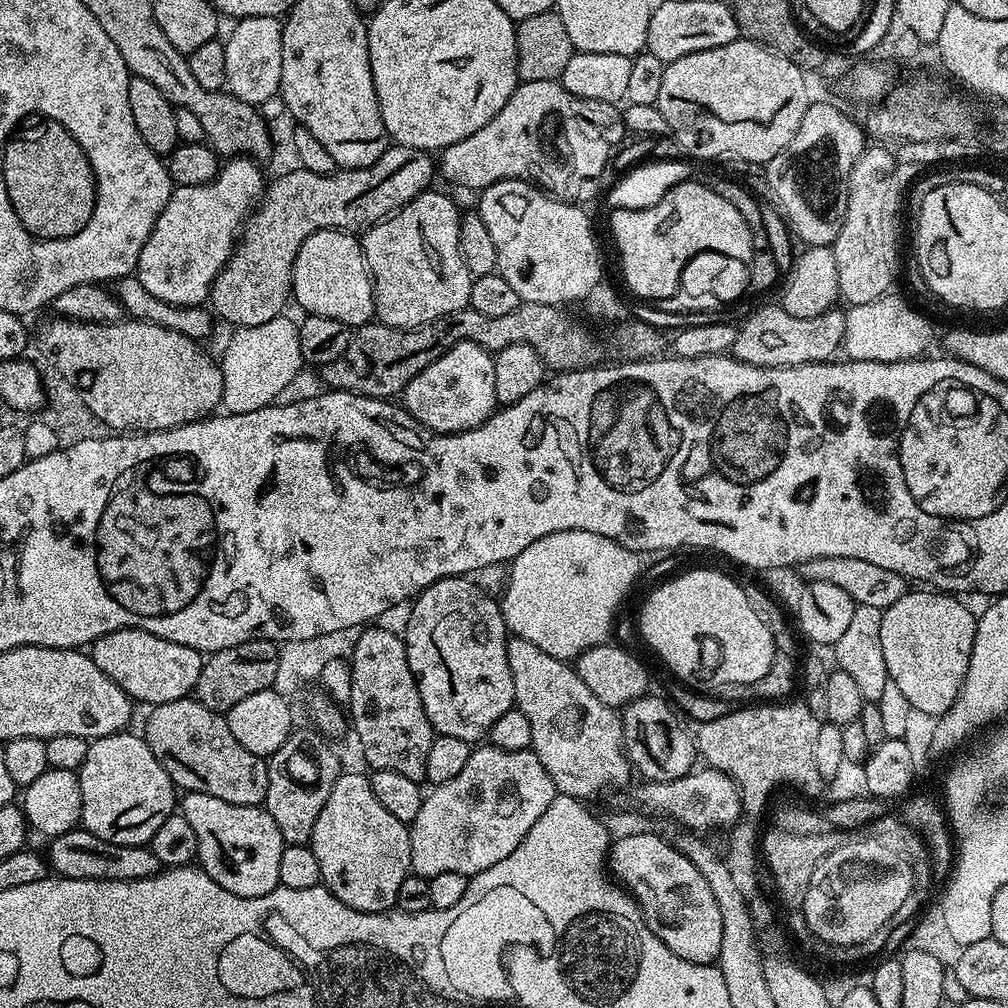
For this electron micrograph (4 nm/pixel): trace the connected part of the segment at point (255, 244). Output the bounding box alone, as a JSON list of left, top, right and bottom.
[210,144,438,328]

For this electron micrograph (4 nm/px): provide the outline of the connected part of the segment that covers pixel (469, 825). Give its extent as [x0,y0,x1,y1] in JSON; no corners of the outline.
[409,746,558,880]

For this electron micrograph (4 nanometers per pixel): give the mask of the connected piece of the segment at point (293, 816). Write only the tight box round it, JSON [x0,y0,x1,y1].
[262,730,342,845]

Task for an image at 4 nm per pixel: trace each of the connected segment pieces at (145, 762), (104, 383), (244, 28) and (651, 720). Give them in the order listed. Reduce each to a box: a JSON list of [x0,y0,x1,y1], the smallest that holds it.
[[78,730,178,848],[38,318,221,434],[223,15,283,106],[622,695,698,782]]

